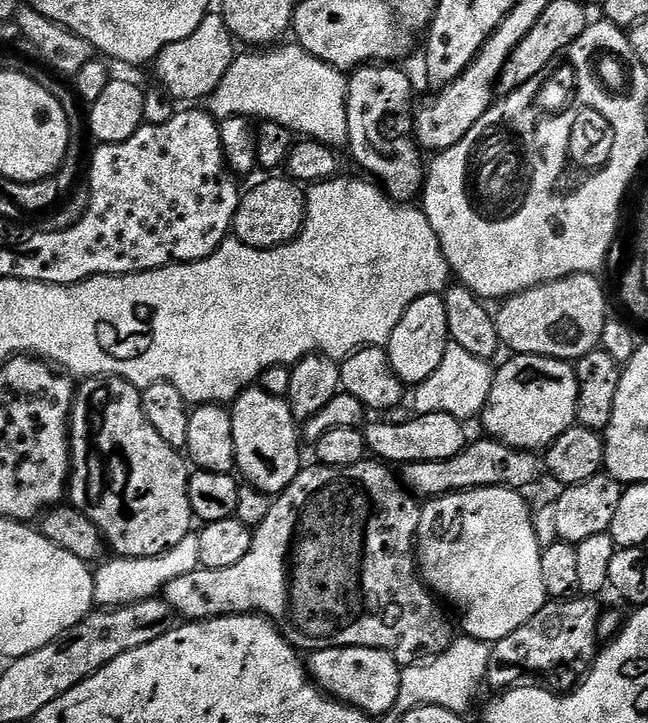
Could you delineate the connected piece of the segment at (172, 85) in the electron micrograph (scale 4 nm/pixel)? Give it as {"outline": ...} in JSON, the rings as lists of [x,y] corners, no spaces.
{"outline":[[[206,15],[202,18],[198,30],[194,30],[194,34],[190,34],[190,38],[182,38],[182,42],[174,42],[157,54],[154,61],[156,76],[164,83],[165,90],[169,92],[165,93],[173,101],[203,101],[212,93],[214,86],[218,86],[218,82],[222,82],[222,74],[226,74],[226,70],[230,70],[238,52],[235,46],[237,47],[234,37],[226,26],[223,15]]]}

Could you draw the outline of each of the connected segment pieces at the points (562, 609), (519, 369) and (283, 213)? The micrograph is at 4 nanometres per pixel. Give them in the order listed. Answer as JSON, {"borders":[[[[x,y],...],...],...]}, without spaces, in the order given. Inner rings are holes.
{"borders":[[[[583,594],[567,600],[549,599],[542,606],[542,610],[538,610],[538,614],[534,614],[534,618],[530,618],[530,622],[518,626],[518,630],[514,630],[514,634],[495,641],[492,656],[488,660],[487,683],[489,685],[492,683],[494,687],[500,688],[496,690],[507,690],[523,685],[527,681],[524,679],[529,676],[532,679],[529,681],[542,682],[543,687],[549,690],[575,688],[588,675],[598,655],[598,643],[596,644],[596,642],[598,642],[597,632],[602,613],[600,602],[599,599]]],[[[513,355],[512,360],[495,369],[496,381],[492,384],[490,398],[482,413],[483,431],[493,440],[501,440],[511,448],[522,448],[525,452],[547,449],[567,428],[577,423],[578,378],[575,367],[567,360],[555,360],[549,356]]],[[[264,180],[257,188],[252,188],[240,197],[240,205],[234,214],[232,232],[235,239],[251,248],[277,248],[289,244],[304,225],[304,205],[306,192],[297,181]]]]}

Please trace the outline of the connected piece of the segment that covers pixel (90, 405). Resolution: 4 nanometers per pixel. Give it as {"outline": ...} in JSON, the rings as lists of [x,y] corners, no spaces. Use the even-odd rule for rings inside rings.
{"outline":[[[119,376],[85,379],[76,389],[70,417],[71,507],[82,509],[91,518],[116,556],[129,556],[131,560],[161,556],[163,552],[168,552],[183,540],[189,539],[191,532],[188,531],[194,525],[188,493],[189,465],[185,457],[177,449],[166,446],[158,430],[154,430],[154,426],[146,422],[140,393],[141,389]]]}

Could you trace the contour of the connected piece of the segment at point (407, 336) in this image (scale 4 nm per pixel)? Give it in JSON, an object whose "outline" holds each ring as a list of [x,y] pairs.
{"outline":[[[431,292],[418,297],[414,302],[410,302],[406,314],[398,318],[398,326],[394,326],[394,334],[390,334],[386,345],[390,366],[394,366],[394,374],[398,374],[398,378],[404,381],[405,385],[420,385],[442,365],[449,341],[444,296]]]}

